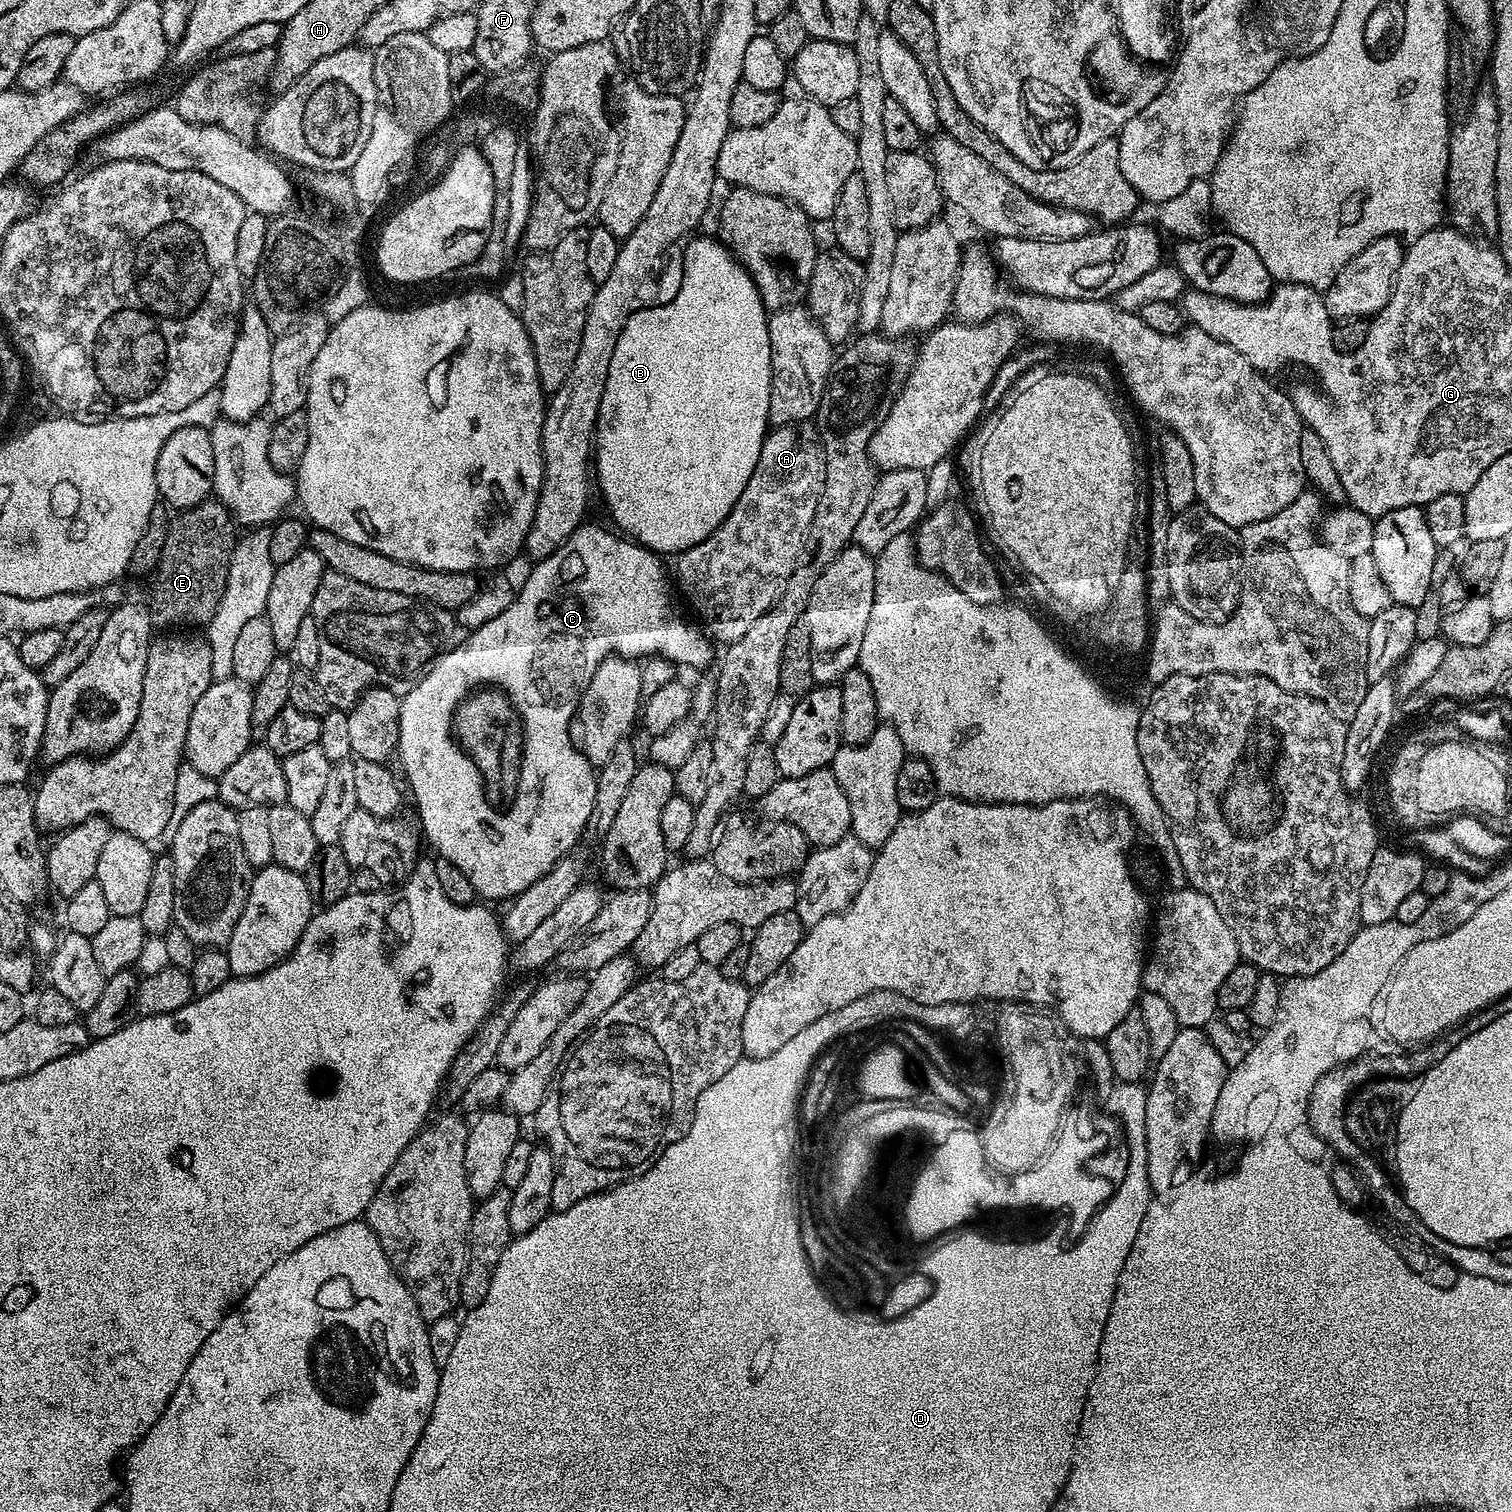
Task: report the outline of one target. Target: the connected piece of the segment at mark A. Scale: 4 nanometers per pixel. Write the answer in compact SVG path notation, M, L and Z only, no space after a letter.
M815 423L773 427L765 435L758 466L754 466L754 474L750 474L750 482L746 482L746 490L742 490L742 498L738 498L734 510L730 510L714 534L675 557L674 580L679 595L681 592L688 599L689 606L700 615L699 623L713 641L721 640L721 645L727 646L742 638L742 634L746 634L746 630L750 630L750 626L754 626L754 622L758 622L758 618L762 618L762 614L766 614L780 597L790 574L794 574L794 566L810 530L810 522L814 522L814 510L818 510L818 498L822 498L825 482L826 458L820 429Z

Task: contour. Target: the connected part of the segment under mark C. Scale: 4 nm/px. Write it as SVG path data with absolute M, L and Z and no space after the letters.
M585 522L573 530L572 537L562 547L554 550L554 554L550 554L545 560L539 561L535 565L536 569L523 577L523 584L515 593L515 600L508 609L496 618L490 618L481 628L469 631L465 640L463 637L462 642L439 657L421 676L420 681L410 691L403 693L400 701L398 761L400 760L401 766L404 767L403 779L406 781L407 791L409 788L416 799L416 812L420 815L419 827L422 829L423 839L427 843L429 840L436 847L435 855L439 859L454 862L454 866L458 866L458 870L462 870L462 874L466 874L466 879L474 885L477 897L485 901L507 901L509 898L515 898L519 892L526 890L526 886L545 876L562 857L569 855L575 849L572 847L576 843L581 843L584 827L594 806L596 772L594 765L579 752L576 743L572 741L570 725L576 715L576 708L580 705L580 696L586 686L590 686L590 678L594 678L602 661L613 654L625 658L651 658L661 655L677 666L689 664L692 668L704 668L712 660L713 641L695 623L687 624L672 605L674 588L670 583L669 569L667 572L660 561L663 559L643 544L637 544L631 538L612 532L607 532L591 522Z

